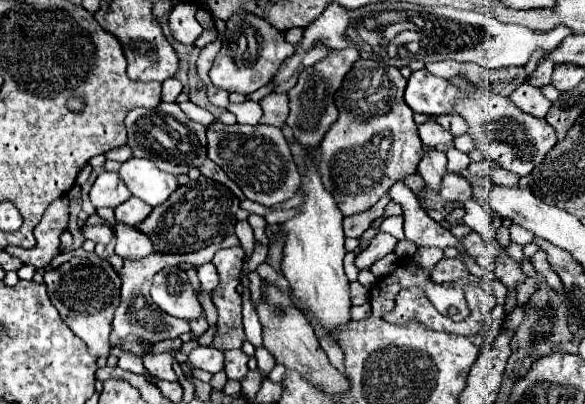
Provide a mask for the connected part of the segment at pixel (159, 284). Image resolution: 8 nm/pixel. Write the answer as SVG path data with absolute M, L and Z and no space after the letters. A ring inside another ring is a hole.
M179 266L163 268L153 276L151 298L163 312L175 318L191 320L203 316L203 308L187 280L187 274Z

